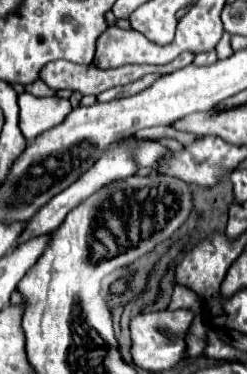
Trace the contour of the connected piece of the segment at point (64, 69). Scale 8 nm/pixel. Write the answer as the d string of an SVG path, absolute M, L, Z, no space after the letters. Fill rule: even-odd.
M181 53L173 63L167 63L167 65L123 65L123 67L117 67L117 69L99 69L95 65L77 65L77 63L71 63L71 61L55 61L55 63L49 63L47 69L41 71L41 79L55 91L61 91L61 89L71 89L71 91L79 91L83 95L97 95L97 93L103 93L107 91L109 87L117 87L117 85L127 85L147 73L171 73L171 71L177 71L179 67L187 67L189 63L193 61L193 55L191 53Z

